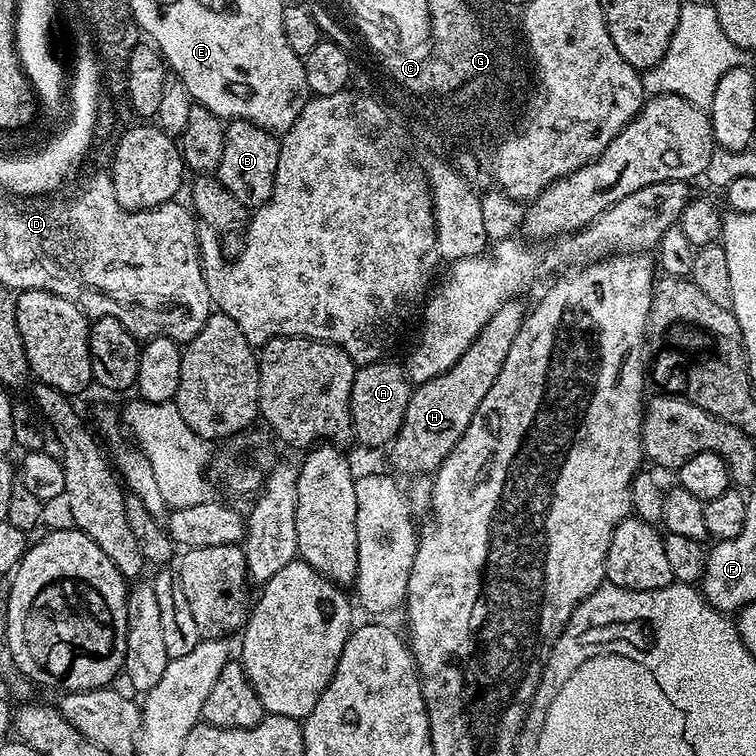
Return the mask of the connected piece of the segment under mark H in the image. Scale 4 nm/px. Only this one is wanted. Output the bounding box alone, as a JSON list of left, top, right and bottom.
[390,298,526,473]

